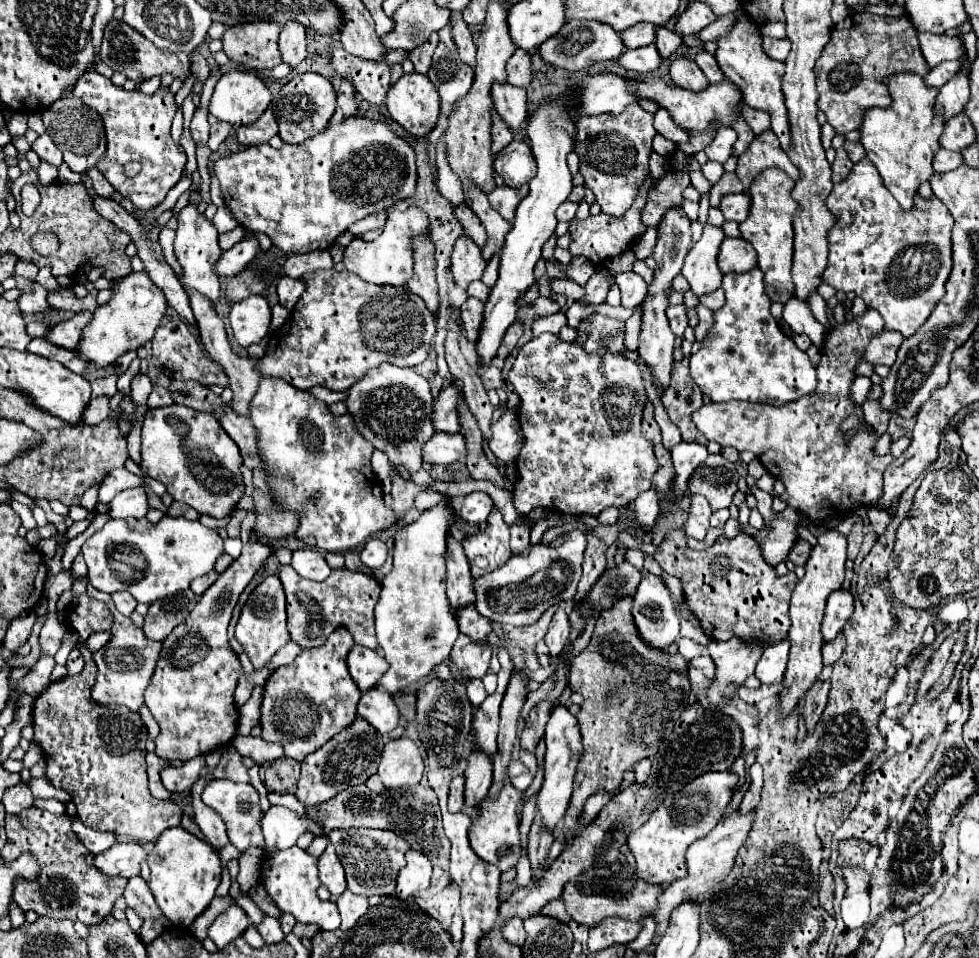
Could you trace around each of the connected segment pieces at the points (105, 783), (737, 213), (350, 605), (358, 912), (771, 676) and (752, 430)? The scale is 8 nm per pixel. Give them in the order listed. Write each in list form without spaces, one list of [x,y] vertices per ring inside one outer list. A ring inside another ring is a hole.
[[[79,595],[67,611],[67,621],[67,625],[81,635],[79,643],[85,666],[79,675],[51,683],[35,701],[33,731],[35,741],[45,753],[45,777],[53,787],[65,789],[73,797],[77,803],[77,819],[85,827],[95,831],[115,831],[121,841],[151,845],[163,829],[179,823],[177,817],[181,817],[181,809],[173,801],[163,801],[149,793],[145,763],[147,727],[139,713],[127,707],[103,707],[91,701],[90,691],[97,666],[91,651],[83,647],[83,641],[95,631],[109,631],[113,617],[105,603]]]
[[[735,193],[735,195],[725,195],[721,199],[721,211],[727,221],[745,221],[749,217],[751,209],[751,197],[747,193]]]
[[[281,565],[277,575],[287,595],[287,627],[291,633],[291,641],[299,643],[303,649],[319,647],[327,641],[335,627],[345,625],[353,635],[355,643],[377,649],[373,609],[379,601],[381,583],[375,577],[349,569],[333,569],[325,581],[315,583],[303,579],[291,565]]]
[[[351,891],[341,893],[341,897],[337,899],[337,907],[341,913],[341,931],[351,929],[351,925],[355,925],[355,921],[359,921],[359,917],[363,917],[363,913],[367,913],[369,909],[367,897],[355,895]]]
[[[783,639],[763,651],[763,657],[759,659],[755,669],[755,675],[759,677],[761,683],[783,681],[787,671],[787,661],[789,661],[789,649],[791,649],[791,641]]]
[[[867,309],[863,315],[853,317],[853,321],[847,321],[839,327],[835,327],[825,341],[825,347],[821,351],[821,361],[817,365],[817,389],[815,393],[791,401],[787,405],[775,407],[775,405],[759,405],[759,403],[739,403],[739,401],[729,401],[729,403],[709,403],[703,405],[699,411],[691,415],[691,421],[695,427],[709,439],[717,441],[723,447],[735,447],[737,451],[751,451],[755,457],[765,465],[765,469],[781,479],[785,483],[785,493],[781,495],[781,501],[785,501],[789,507],[797,509],[803,513],[809,521],[813,523],[825,523],[833,517],[843,517],[849,515],[853,509],[859,507],[877,507],[879,499],[883,495],[883,471],[887,465],[895,461],[893,455],[875,455],[873,447],[879,439],[879,435],[865,423],[859,421],[857,433],[847,441],[847,433],[841,431],[841,423],[855,413],[857,405],[851,399],[851,385],[855,381],[855,367],[863,359],[863,353],[871,339],[879,335],[885,329],[883,317],[875,309]]]

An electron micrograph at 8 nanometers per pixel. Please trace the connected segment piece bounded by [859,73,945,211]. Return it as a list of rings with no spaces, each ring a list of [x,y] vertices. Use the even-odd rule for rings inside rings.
[[[915,73],[893,75],[889,77],[887,87],[893,103],[887,109],[873,107],[865,113],[863,125],[859,129],[863,133],[861,143],[867,149],[867,157],[881,173],[883,183],[887,185],[891,195],[905,211],[911,211],[915,205],[913,197],[919,191],[919,185],[929,181],[933,175],[931,161],[939,151],[939,137],[945,127],[943,119],[933,111],[939,89],[927,87]]]

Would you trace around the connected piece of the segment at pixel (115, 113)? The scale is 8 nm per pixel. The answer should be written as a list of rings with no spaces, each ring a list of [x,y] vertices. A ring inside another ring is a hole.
[[[89,69],[75,83],[73,97],[95,109],[103,119],[107,151],[103,155],[103,163],[97,165],[103,177],[117,193],[131,199],[137,209],[151,209],[159,205],[181,179],[187,163],[183,147],[171,139],[171,121],[177,113],[175,93],[171,93],[169,87],[159,87],[151,95],[139,89],[127,91]]]

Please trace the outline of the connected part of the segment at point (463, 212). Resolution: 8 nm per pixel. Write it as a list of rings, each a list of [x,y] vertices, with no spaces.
[[[461,203],[459,207],[455,207],[455,217],[459,217],[459,223],[463,225],[465,235],[481,247],[485,243],[485,227],[477,219],[477,215],[465,203]]]

